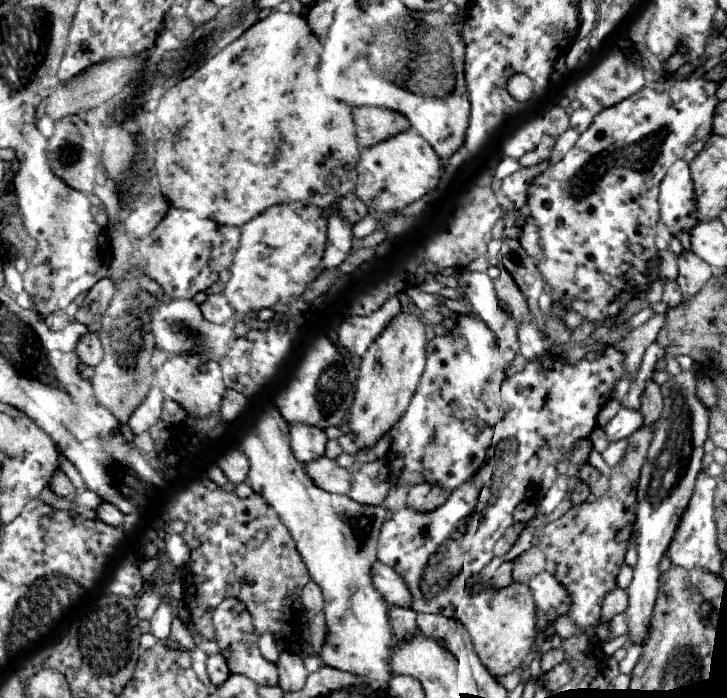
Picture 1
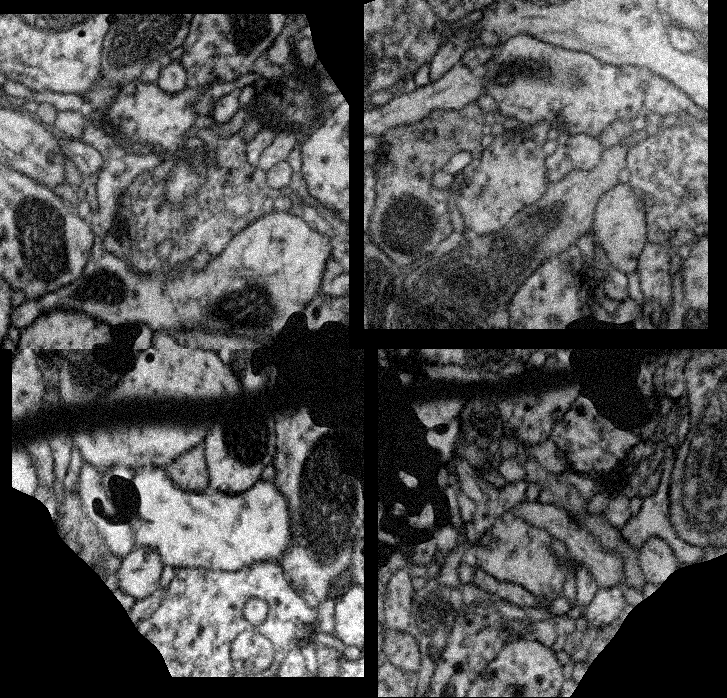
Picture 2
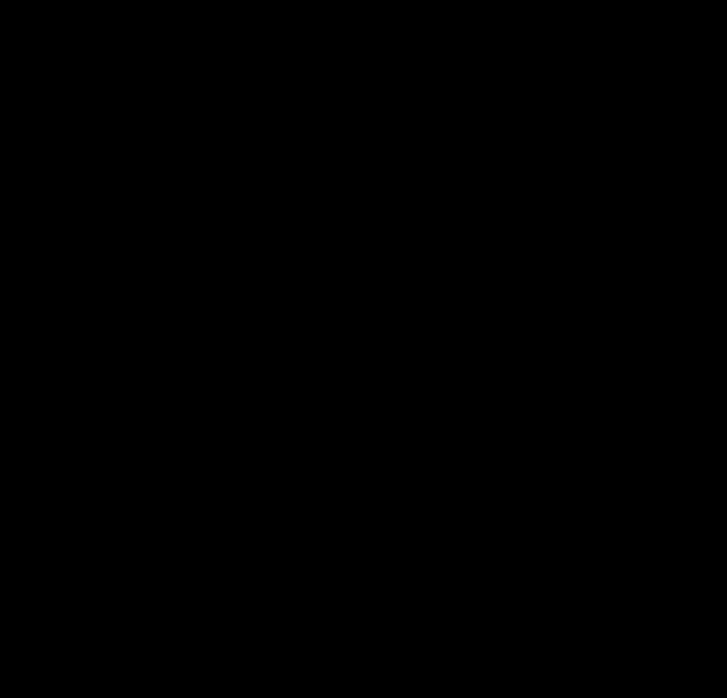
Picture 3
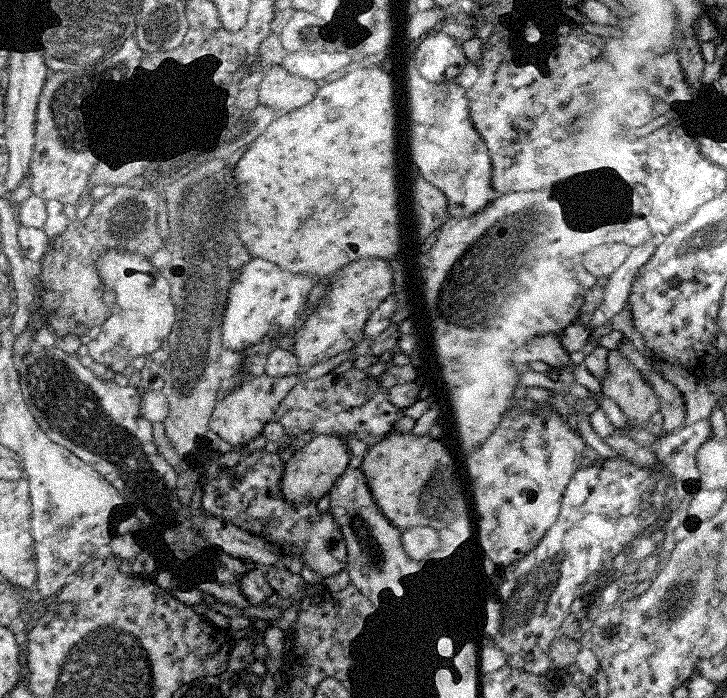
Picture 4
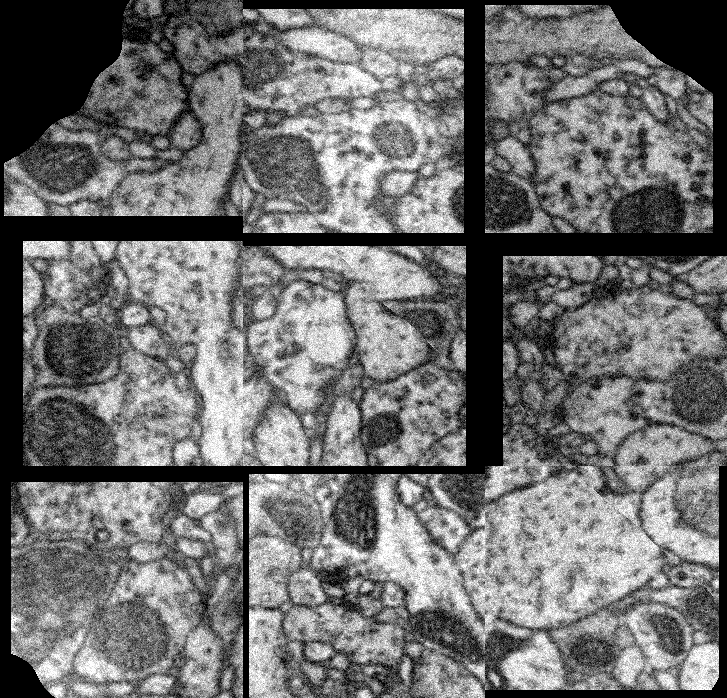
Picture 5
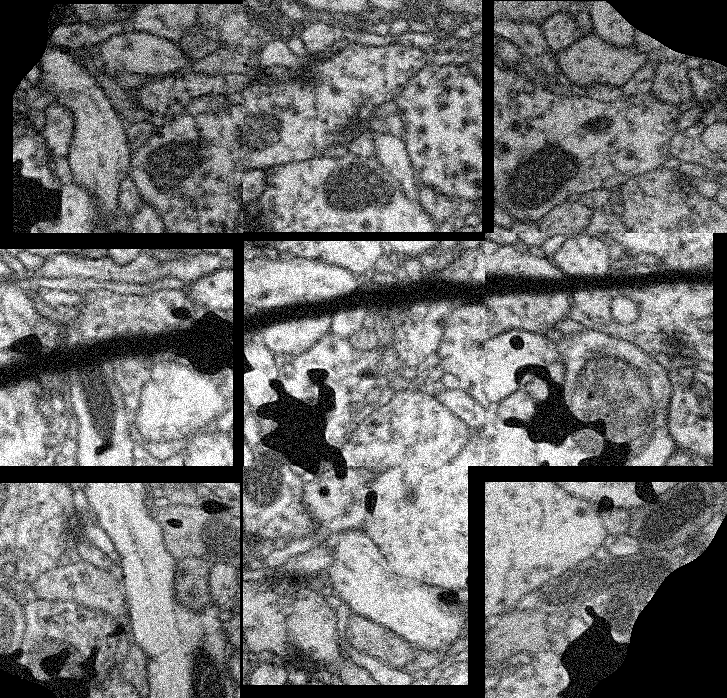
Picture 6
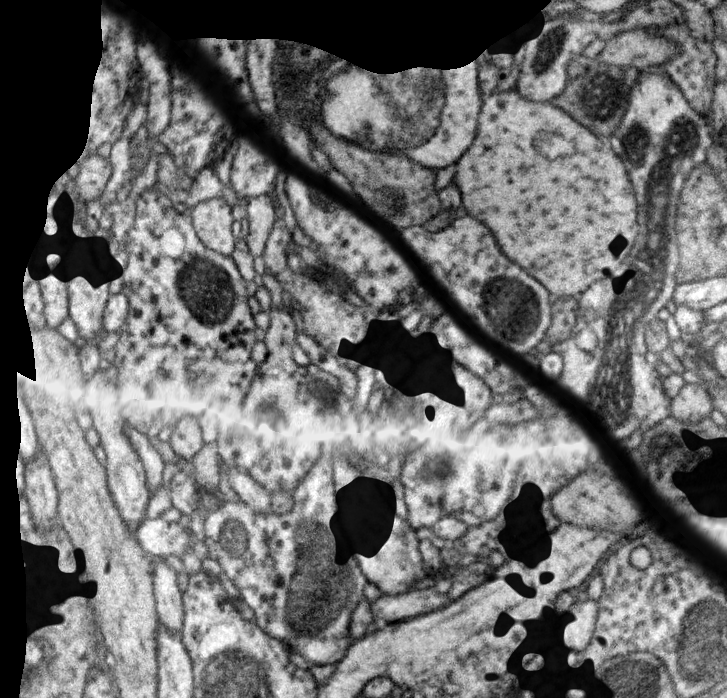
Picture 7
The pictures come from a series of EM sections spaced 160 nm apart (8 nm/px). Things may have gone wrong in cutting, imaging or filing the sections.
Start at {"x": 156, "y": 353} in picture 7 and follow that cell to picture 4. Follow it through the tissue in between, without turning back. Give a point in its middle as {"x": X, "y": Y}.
{"x": 673, "y": 299}

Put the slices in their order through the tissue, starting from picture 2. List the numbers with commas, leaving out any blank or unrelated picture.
2, 4, 1, 6, 5, 7

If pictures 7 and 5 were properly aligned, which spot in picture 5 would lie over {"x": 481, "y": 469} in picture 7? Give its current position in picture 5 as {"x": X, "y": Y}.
{"x": 301, "y": 356}

